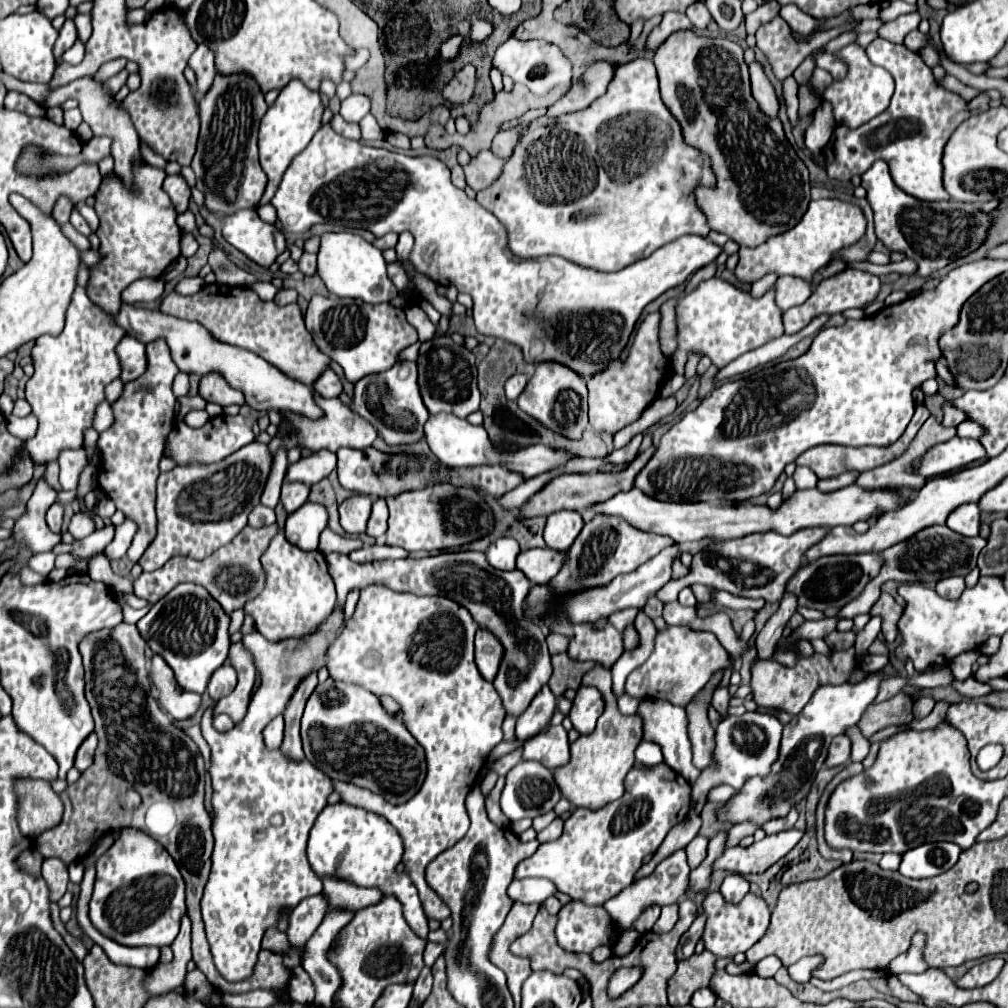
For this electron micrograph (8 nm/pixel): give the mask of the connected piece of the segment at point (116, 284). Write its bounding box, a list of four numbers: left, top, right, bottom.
[87,160,181,316]

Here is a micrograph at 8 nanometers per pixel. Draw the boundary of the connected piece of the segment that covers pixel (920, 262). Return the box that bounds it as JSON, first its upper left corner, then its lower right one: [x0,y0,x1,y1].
[861,160,993,278]

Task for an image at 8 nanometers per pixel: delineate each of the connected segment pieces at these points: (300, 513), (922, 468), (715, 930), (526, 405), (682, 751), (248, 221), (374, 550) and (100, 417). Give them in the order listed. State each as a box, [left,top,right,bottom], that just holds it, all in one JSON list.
[[285,502,327,550],[911,438,985,478],[701,890,771,958],[517,362,587,438],[637,698,699,784],[221,210,285,268],[347,544,411,564],[93,402,113,432]]

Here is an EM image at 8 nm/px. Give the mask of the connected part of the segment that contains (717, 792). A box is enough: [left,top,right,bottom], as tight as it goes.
[707,786,737,804]

